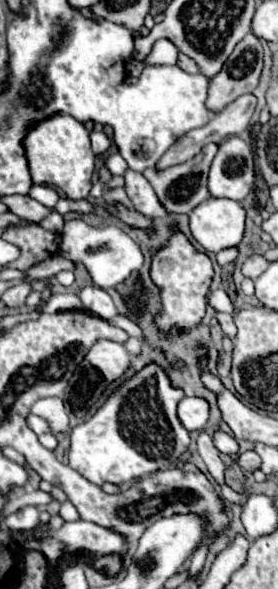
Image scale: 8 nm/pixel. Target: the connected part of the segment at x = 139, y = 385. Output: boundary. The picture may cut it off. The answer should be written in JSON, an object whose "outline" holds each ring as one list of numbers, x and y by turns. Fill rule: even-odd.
{"outline":[[146,365,138,375,126,381,86,423,76,425,72,429,68,465,94,485,102,485,106,481,114,485,124,485,156,469,164,469,178,463,178,459,190,445,190,433,176,417,176,405,182,397,184,393,170,385,166,373,158,365]]}

